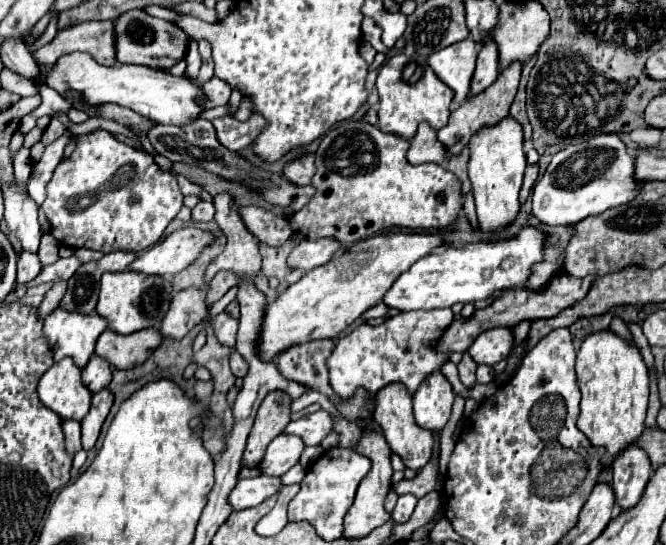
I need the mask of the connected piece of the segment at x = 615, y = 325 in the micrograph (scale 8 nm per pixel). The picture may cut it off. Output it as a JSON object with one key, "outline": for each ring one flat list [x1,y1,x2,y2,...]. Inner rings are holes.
{"outline":[[613,318,610,329,625,340,632,341,633,336,628,327,620,318]]}

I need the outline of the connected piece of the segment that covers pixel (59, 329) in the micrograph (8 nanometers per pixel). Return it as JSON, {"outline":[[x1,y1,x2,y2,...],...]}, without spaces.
{"outline":[[55,308,45,318,45,336,53,344,55,362,71,356,83,368,95,352,95,342,107,328,107,320,99,314,81,314]]}

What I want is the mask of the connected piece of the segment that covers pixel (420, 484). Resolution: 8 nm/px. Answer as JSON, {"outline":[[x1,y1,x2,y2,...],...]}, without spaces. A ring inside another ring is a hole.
{"outline":[[431,460,413,480,401,480,397,484,393,484,393,490,403,496,403,494,413,494,415,498,423,498,425,494,434,490,441,492,443,485,437,483,437,475,439,470,439,462]]}

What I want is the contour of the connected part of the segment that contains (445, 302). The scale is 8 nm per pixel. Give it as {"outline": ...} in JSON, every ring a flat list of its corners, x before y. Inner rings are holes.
{"outline":[[523,228,517,238,499,242,475,242,461,248,449,248,443,252,431,252,419,258,407,272,403,272,393,286,385,292,383,304,401,312,411,310,433,310,451,308,461,302,485,300,493,294,503,292,507,286,523,284,529,278,529,268,533,262,541,260,543,252,543,232,537,228]]}

